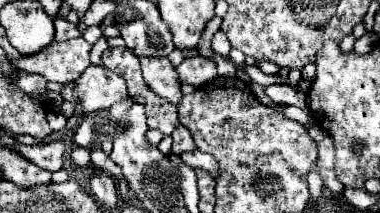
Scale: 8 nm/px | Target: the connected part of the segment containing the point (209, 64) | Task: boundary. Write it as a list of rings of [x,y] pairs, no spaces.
[[[201,55],[187,57],[183,63],[177,67],[181,83],[189,83],[193,87],[201,87],[209,81],[213,81],[213,61]]]

